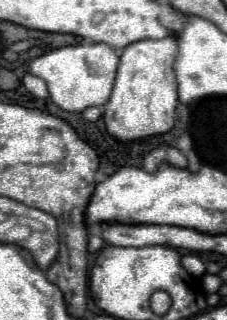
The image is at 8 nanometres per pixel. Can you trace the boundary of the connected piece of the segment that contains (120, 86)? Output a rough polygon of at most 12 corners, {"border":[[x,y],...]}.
{"border":[[173,38],[125,46],[107,132],[119,142],[175,124]]}

